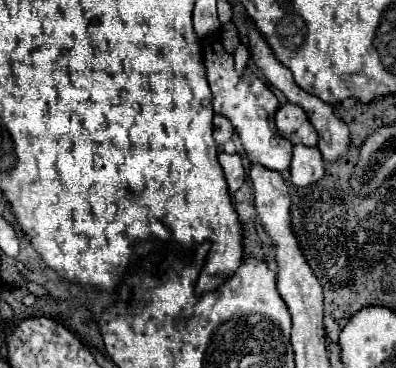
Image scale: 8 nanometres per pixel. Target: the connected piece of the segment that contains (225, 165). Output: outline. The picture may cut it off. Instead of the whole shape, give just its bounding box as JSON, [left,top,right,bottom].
[218,151,246,193]

